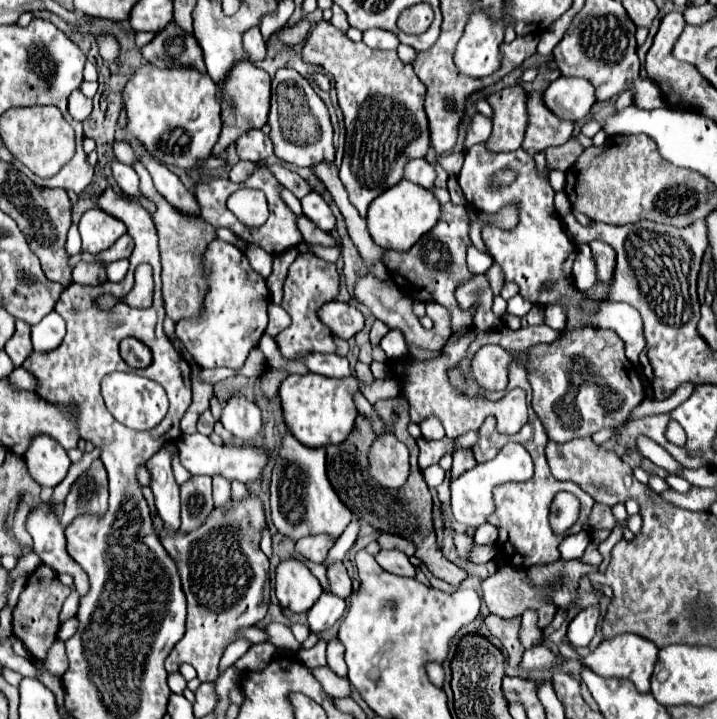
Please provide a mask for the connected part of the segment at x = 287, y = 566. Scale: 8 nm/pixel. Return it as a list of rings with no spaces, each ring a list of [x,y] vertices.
[[[288,559],[276,567],[276,597],[282,607],[294,613],[306,613],[320,593],[318,579],[302,561]]]

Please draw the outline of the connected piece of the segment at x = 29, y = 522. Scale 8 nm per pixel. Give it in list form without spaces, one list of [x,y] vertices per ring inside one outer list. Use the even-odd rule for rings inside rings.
[[[50,501],[38,503],[26,519],[26,531],[32,535],[34,549],[42,563],[52,567],[56,573],[72,575],[78,595],[84,597],[88,593],[88,575],[84,575],[84,571],[66,553],[64,527],[56,513],[58,511]]]

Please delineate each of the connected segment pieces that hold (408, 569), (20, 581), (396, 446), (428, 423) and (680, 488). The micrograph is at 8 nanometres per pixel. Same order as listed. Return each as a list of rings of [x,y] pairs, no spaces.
[[[396,549],[392,551],[392,557],[382,559],[382,567],[400,577],[416,577],[414,565],[408,561],[408,557],[402,551],[396,551]]]
[[[23,576],[15,580],[12,584],[12,591],[10,591],[10,597],[8,597],[8,605],[16,605],[18,603],[18,598],[22,592],[24,585],[26,583],[27,576]]]
[[[394,435],[378,437],[370,449],[370,475],[384,487],[398,489],[408,479],[408,449]]]
[[[436,417],[424,419],[424,423],[420,423],[420,431],[426,439],[442,439],[444,437],[444,427],[442,427],[440,419],[436,419]]]
[[[668,475],[666,481],[668,481],[668,485],[670,485],[674,491],[678,491],[678,493],[688,493],[688,491],[692,489],[692,485],[690,485],[686,479],[678,477],[678,475]]]

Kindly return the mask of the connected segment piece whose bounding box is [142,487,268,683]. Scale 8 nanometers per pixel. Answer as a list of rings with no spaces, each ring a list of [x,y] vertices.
[[[142,487],[142,493],[152,511],[158,537],[178,565],[182,589],[188,599],[186,633],[166,657],[164,667],[168,673],[174,673],[182,663],[190,663],[198,671],[202,683],[216,681],[224,649],[236,641],[240,629],[254,627],[268,611],[268,605],[262,605],[268,581],[268,557],[260,549],[264,525],[254,525],[256,515],[250,511],[248,501],[230,499],[224,507],[214,507],[208,521],[188,535],[180,529],[164,531],[164,523],[160,523],[160,515],[156,515],[150,487]]]

